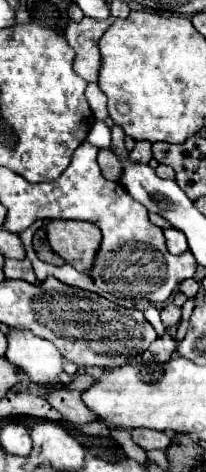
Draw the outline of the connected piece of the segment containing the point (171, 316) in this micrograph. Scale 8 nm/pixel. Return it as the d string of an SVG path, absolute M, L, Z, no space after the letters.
M166 302L164 308L160 310L160 316L162 316L162 322L164 322L166 328L178 324L180 322L180 314L182 314L182 310L178 306L174 306L172 302Z

